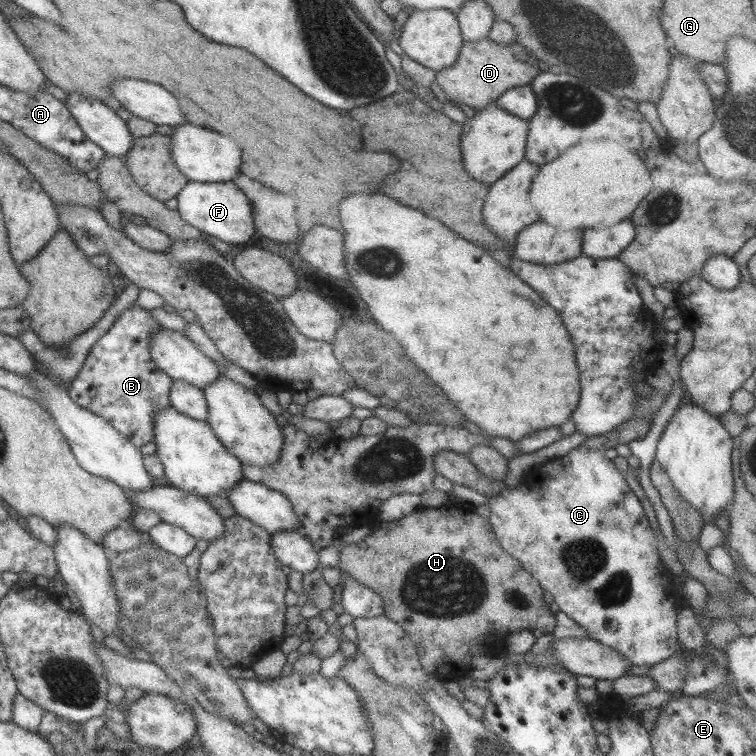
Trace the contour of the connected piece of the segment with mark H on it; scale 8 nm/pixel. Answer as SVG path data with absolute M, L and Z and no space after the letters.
M450 501L450 503L441 507L431 508L423 505L417 510L410 512L407 516L402 516L399 520L389 521L383 526L371 529L370 533L358 543L344 543L338 546L338 564L337 567L343 571L343 575L349 575L359 584L370 588L375 594L381 597L383 612L389 620L395 622L403 631L407 632L408 639L413 643L419 664L428 674L435 675L439 678L458 679L466 676L468 670L468 662L475 655L491 655L497 656L505 651L502 644L505 636L509 636L511 632L517 630L535 629L541 630L544 634L552 633L556 624L554 612L551 612L549 605L543 599L543 591L537 580L533 578L517 560L509 553L506 553L498 543L488 518L478 515L472 504Z

